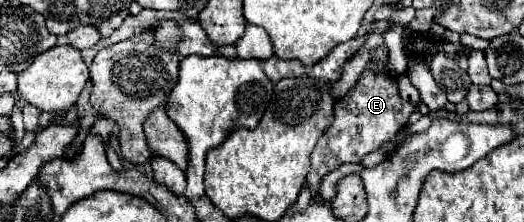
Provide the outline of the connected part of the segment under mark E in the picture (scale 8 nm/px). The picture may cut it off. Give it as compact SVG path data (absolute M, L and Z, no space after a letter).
M366 71L362 79L334 103L334 123L324 131L312 151L312 169L306 177L306 185L312 189L312 197L318 195L318 185L324 175L344 163L362 163L366 153L376 151L402 127L408 125L408 117L412 111L414 105L400 99L392 73Z

